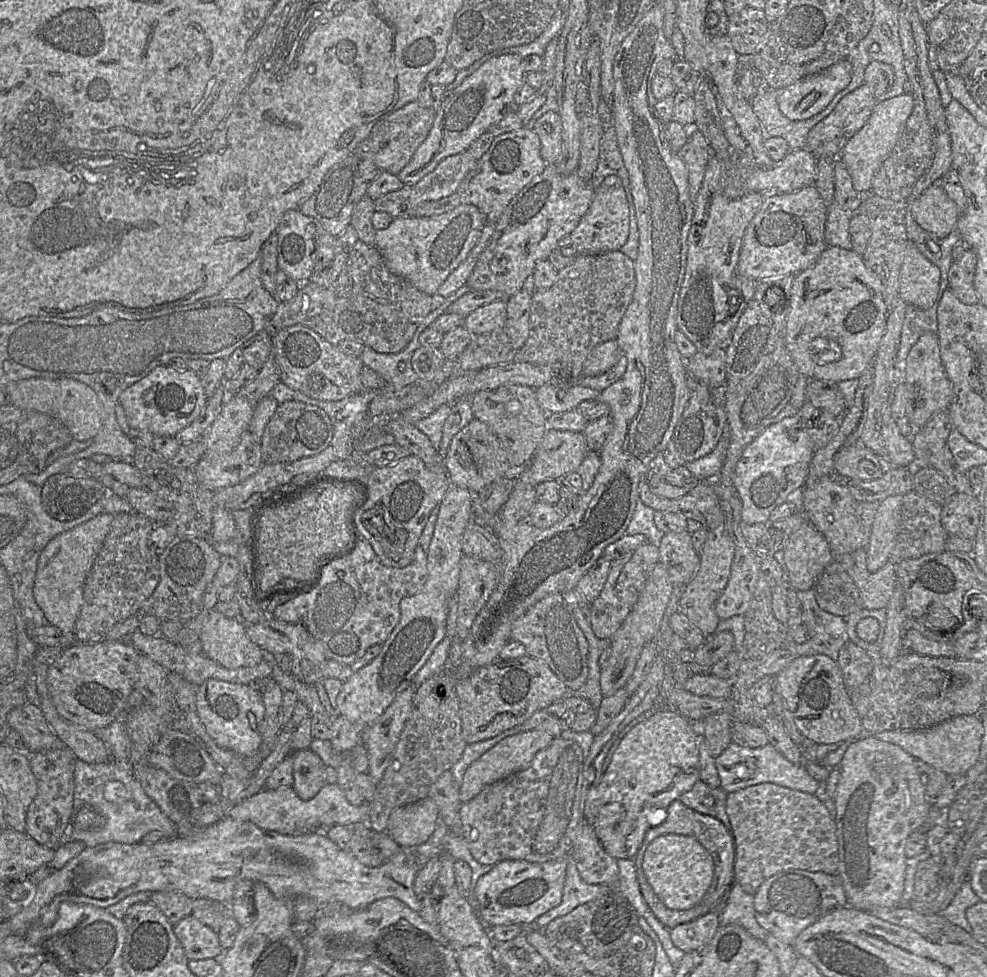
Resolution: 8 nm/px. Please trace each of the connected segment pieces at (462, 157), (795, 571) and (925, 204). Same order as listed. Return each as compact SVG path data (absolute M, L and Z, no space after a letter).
M468 151L444 158L436 168L413 185L404 185L401 189L389 192L374 200L375 211L383 211L393 218L409 217L419 204L436 201L457 192L458 187L468 173L474 168L476 160Z
M809 521L790 535L783 558L791 586L801 591L814 588L825 567L834 561L829 543Z
M941 179L936 180L918 197L909 200L913 220L925 231L943 239L956 230L960 211L941 186Z

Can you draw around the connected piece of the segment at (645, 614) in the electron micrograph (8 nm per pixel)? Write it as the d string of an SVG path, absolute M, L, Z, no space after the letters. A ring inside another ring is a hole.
M659 562L653 568L639 598L620 628L608 640L608 648L601 654L600 688L603 696L611 696L625 687L632 676L643 647L658 633L670 600L673 583L665 566Z

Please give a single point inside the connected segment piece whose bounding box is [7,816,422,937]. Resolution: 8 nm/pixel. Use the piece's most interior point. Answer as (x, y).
(209, 863)

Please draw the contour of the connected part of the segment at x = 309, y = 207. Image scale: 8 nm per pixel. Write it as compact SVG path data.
M352 153L333 165L315 193L299 207L302 214L319 221L326 231L335 237L338 237L351 224L354 207L367 195L369 183L361 177L359 163L360 159L356 153Z

